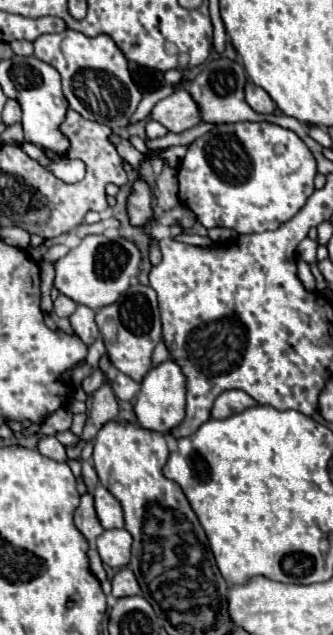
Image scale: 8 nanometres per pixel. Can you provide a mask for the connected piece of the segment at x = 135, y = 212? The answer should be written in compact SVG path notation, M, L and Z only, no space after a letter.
M143 179L133 183L133 193L129 195L129 217L133 225L143 225L153 217L151 187Z

